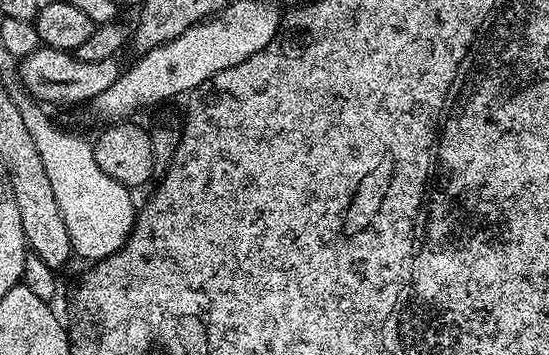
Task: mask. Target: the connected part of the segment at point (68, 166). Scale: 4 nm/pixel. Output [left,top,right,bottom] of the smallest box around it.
[22,103,136,263]

